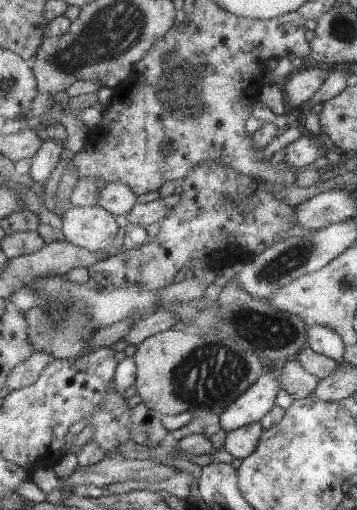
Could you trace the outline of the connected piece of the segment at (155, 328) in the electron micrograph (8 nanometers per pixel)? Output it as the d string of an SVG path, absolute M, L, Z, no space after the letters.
M160 311L141 318L133 324L130 333L126 333L124 338L127 345L139 346L153 335L168 331L179 326L180 319L176 319L170 311Z

